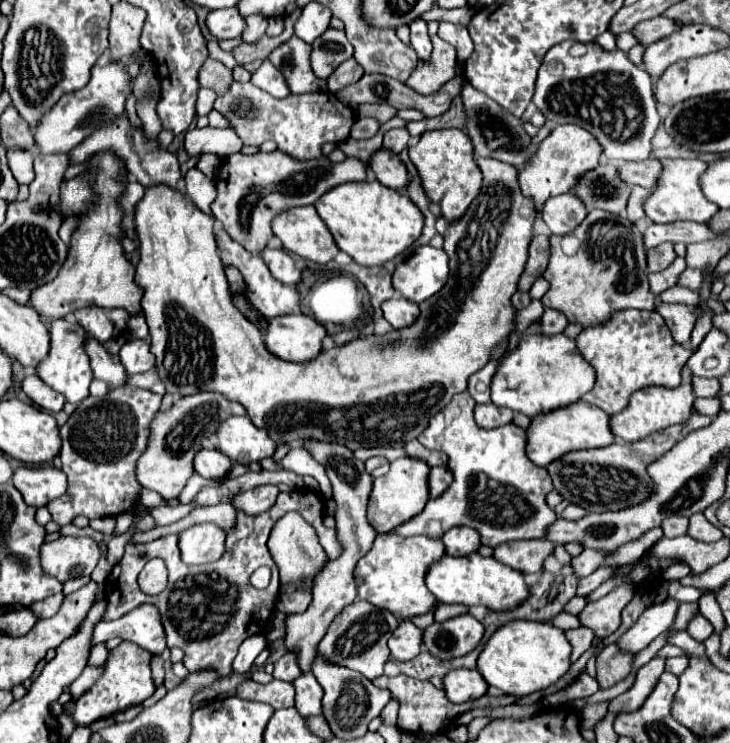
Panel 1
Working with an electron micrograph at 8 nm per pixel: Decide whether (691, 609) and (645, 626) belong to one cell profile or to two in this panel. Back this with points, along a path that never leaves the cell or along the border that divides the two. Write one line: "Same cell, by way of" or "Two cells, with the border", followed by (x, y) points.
Two cells, with the border (663, 633), (666, 632), (673, 625), (680, 603)

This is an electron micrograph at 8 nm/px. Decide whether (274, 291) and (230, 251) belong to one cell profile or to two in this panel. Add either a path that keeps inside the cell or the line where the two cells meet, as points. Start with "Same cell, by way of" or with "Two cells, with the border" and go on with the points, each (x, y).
Same cell, by way of (247, 274)

